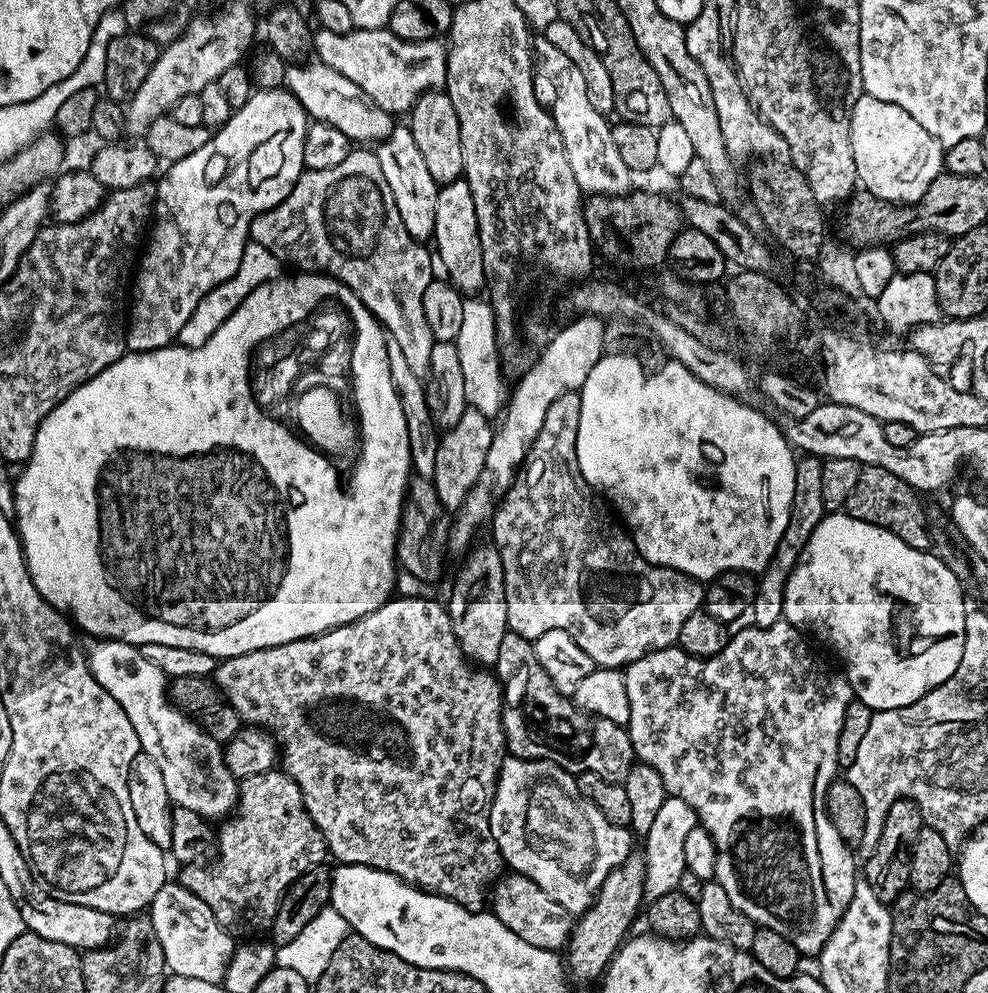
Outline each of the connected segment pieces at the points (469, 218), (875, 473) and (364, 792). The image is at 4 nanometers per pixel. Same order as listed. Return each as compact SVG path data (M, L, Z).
M461 178L441 187L438 206L434 206L434 230L432 240L438 264L444 267L443 275L464 294L476 294L485 287L482 242L478 230L478 214L474 210L474 198L468 181Z
M878 466L861 467L858 482L846 498L843 511L862 522L870 522L874 526L882 526L882 530L890 530L906 546L914 546L914 550L929 551L933 546L932 536L928 533L928 520L920 509L921 497L916 489L910 487L902 478L890 474L890 470L882 470Z
M398 596L389 598L385 604L378 606L378 610L349 624L331 628L321 636L307 636L305 640L221 659L216 665L214 683L245 725L267 728L275 735L282 770L298 786L302 802L314 826L318 826L324 835L333 861L381 868L383 872L394 874L399 880L415 884L425 892L433 892L436 896L444 896L465 906L476 906L483 896L485 899L486 889L502 872L500 851L488 835L487 814L492 795L496 793L500 761L506 756L502 684L488 673L491 671L481 670L470 663L454 638L450 614L441 601L439 604L436 600L423 600L420 596Z

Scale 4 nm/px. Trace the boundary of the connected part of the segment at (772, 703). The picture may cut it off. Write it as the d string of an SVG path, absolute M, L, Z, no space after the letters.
M781 619L774 622L774 626L766 626L765 628L757 628L755 626L747 626L741 632L733 631L731 633L728 645L722 649L718 654L714 654L708 660L700 660L696 656L687 656L678 646L670 648L659 648L653 652L647 652L642 658L635 660L633 664L629 664L627 668L623 669L624 681L626 682L626 696L630 698L630 722L628 723L628 737L632 743L632 751L635 759L642 764L649 764L654 766L654 770L658 770L658 774L662 774L662 782L666 786L669 796L677 796L687 802L690 807L696 811L696 819L699 827L705 828L708 831L714 846L716 847L716 874L714 879L722 886L722 890L726 890L726 894L730 894L730 902L734 902L734 906L738 910L742 910L742 914L746 914L746 918L750 918L752 923L761 927L774 930L777 934L782 934L782 938L790 938L790 942L794 942L794 946L805 957L815 957L819 952L824 949L824 944L830 938L830 934L836 929L836 924L849 902L852 900L852 893L856 890L858 883L858 860L852 857L852 852L849 845L838 834L838 830L834 830L834 826L830 822L824 822L820 829L816 829L816 804L818 808L818 796L816 800L816 780L821 786L827 786L837 779L838 765L836 759L838 758L838 734L842 734L842 718L846 718L846 706L851 704L854 697L852 695L852 687L848 681L848 677L844 675L843 671L832 668L827 668L814 653L808 649L808 644L803 640L801 629L795 628L793 624L788 623L787 620Z

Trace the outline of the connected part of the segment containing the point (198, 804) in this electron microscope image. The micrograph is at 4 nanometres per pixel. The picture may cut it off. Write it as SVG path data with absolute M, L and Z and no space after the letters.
M96 638L91 643L92 645L87 645L86 648L88 669L98 682L98 686L102 686L102 690L106 690L106 694L110 694L110 698L114 698L114 702L118 702L118 706L122 706L122 710L126 710L126 718L130 718L130 726L134 726L135 743L138 745L139 751L150 754L150 758L154 758L154 762L158 766L158 770L162 770L169 801L177 809L185 808L183 810L185 813L199 816L209 822L216 822L227 817L236 807L237 778L234 774L230 774L230 770L226 766L222 745L212 738L189 713L181 712L169 700L170 677L162 670L158 670L158 666L154 666L154 662L142 658L140 649L135 644L107 638Z

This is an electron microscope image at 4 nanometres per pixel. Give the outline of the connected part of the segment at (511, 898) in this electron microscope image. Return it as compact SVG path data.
M519 874L501 875L491 889L490 900L491 896L492 915L498 917L502 926L514 930L514 934L518 934L523 941L548 949L560 950L565 947L566 933L570 928L569 913L558 906L558 902L554 902L554 898L550 898L550 894L546 894L546 890L542 890L542 886L538 886L530 877Z

